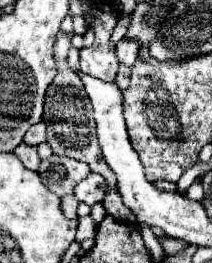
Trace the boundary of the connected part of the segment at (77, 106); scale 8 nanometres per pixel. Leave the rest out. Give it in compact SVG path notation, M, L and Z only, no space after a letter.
M61 69L57 73L57 77L53 79L53 83L47 89L43 119L45 119L45 125L47 125L47 143L51 145L53 153L63 155L63 157L71 157L71 159L77 159L77 161L85 161L93 173L103 175L109 183L107 197L103 199L103 207L113 217L121 217L129 225L137 225L137 219L133 217L133 213L129 213L129 209L121 201L121 195L117 193L117 185L115 185L117 177L113 177L113 171L109 169L109 165L105 165L105 159L101 157L101 149L99 149L99 143L97 143L97 129L95 129L93 117L91 117L91 105L89 105L89 99L85 95L83 81L79 79L79 75L75 71Z

